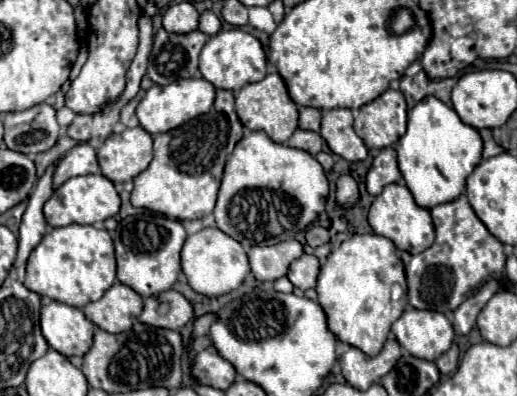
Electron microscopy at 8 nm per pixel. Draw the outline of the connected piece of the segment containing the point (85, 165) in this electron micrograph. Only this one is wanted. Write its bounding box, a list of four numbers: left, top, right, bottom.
[53,142,99,186]

